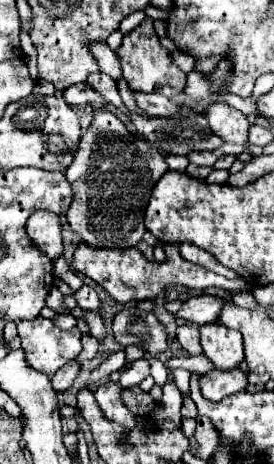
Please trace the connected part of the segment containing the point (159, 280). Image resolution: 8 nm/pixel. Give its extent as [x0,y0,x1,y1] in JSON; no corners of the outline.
[73,245,249,305]

